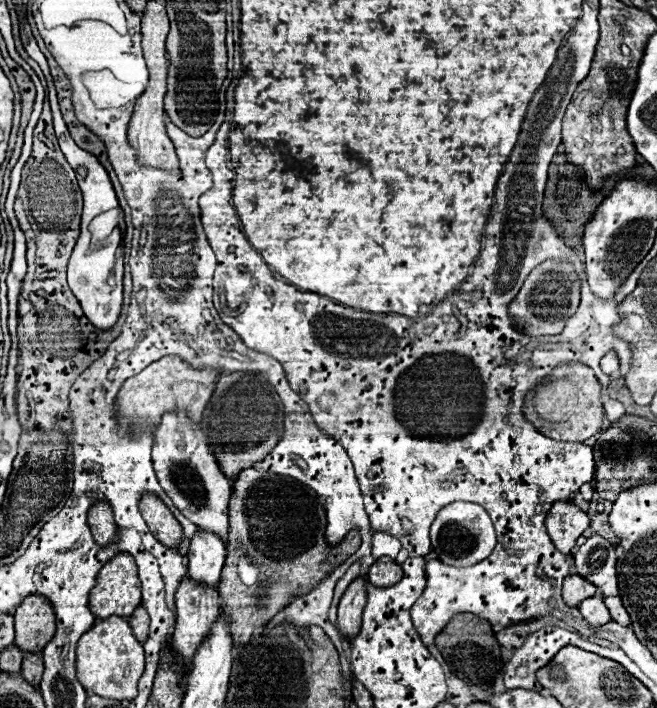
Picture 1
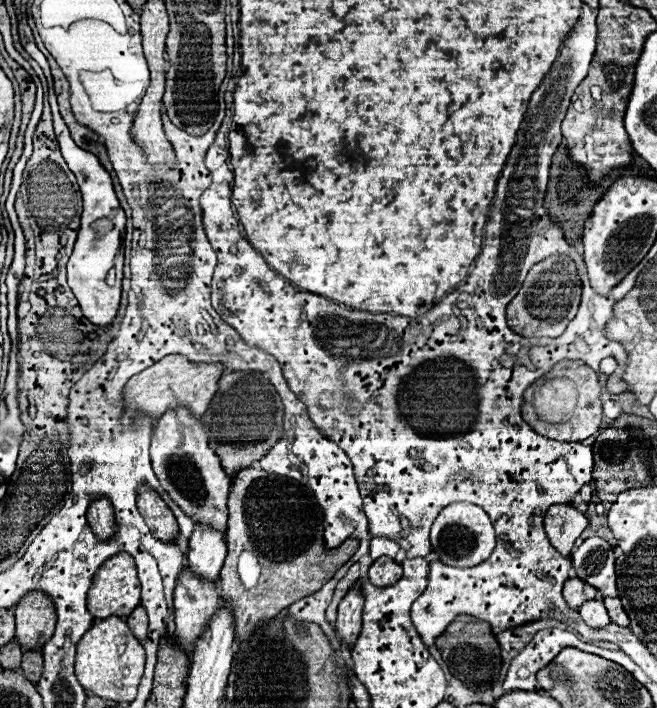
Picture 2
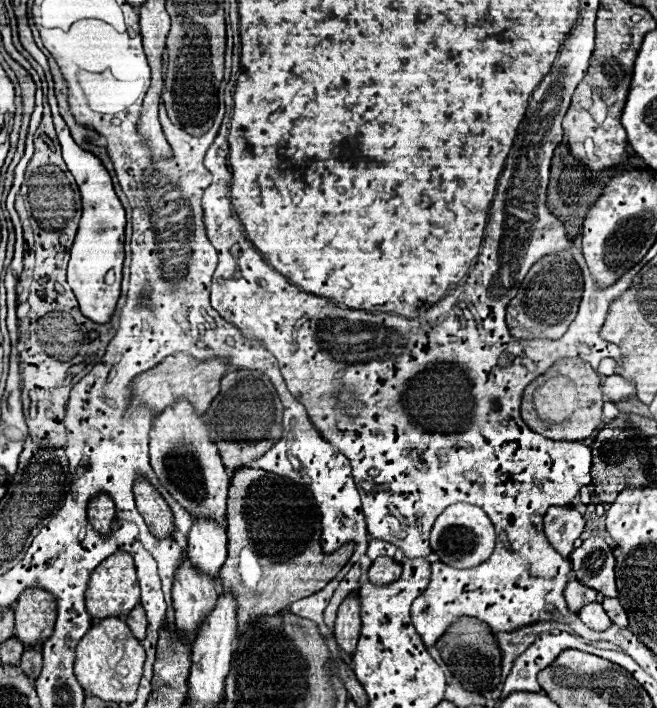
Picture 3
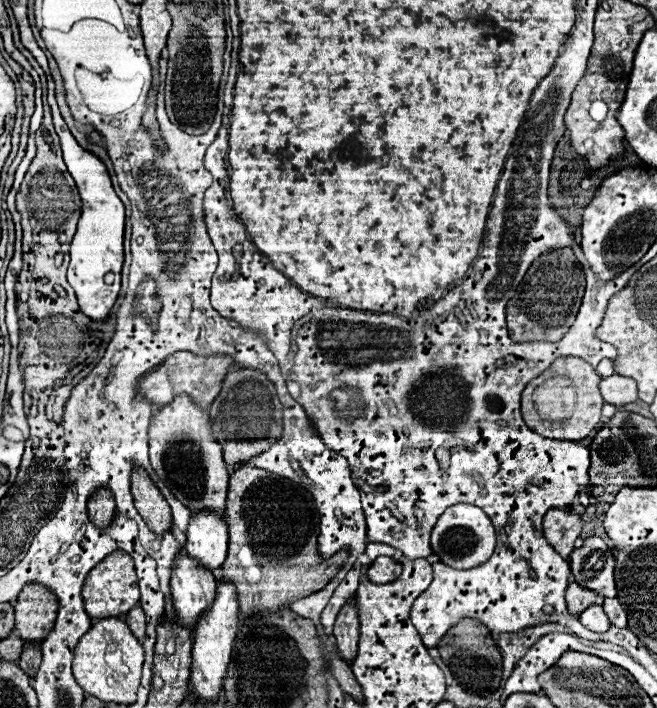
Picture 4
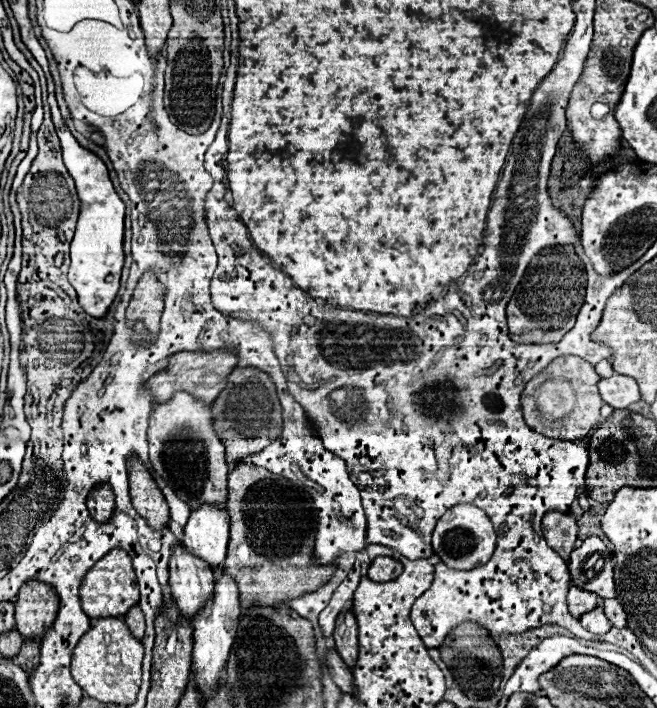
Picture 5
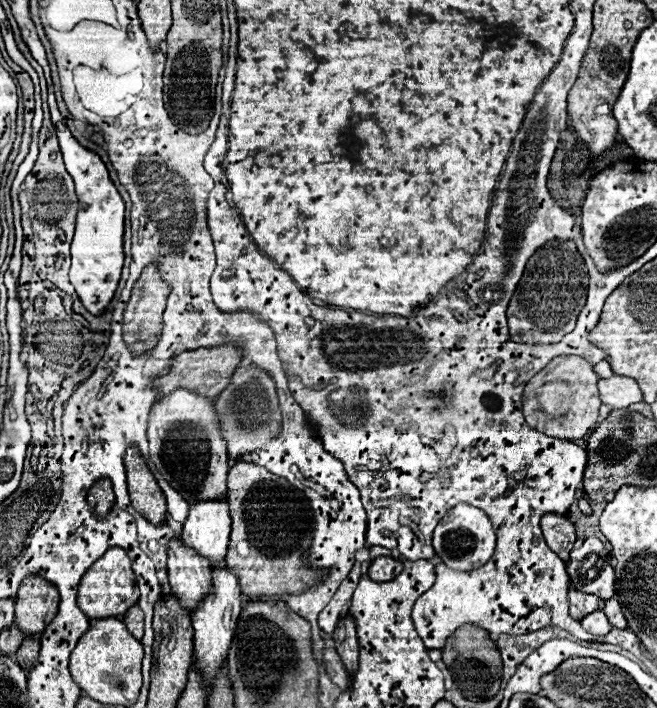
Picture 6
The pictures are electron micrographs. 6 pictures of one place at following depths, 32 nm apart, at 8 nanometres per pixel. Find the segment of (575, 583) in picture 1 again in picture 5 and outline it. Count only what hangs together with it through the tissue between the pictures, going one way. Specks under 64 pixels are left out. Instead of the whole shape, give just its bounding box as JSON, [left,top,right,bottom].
[568,584,600,618]

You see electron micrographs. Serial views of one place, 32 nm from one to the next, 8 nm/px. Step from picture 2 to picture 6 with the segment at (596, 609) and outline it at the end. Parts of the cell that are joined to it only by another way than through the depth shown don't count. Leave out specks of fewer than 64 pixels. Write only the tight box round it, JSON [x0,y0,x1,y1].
[580,608,612,636]

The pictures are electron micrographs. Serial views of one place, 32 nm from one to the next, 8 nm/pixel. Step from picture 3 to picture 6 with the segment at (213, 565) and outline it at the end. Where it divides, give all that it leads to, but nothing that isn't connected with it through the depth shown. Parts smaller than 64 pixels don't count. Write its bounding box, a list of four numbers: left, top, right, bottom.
[182,502,230,564]

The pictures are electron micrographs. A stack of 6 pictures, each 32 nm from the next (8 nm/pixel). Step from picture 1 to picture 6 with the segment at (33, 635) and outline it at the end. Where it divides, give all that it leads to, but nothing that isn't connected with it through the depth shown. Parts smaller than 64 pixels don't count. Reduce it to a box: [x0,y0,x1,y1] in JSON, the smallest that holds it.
[16,578,58,636]

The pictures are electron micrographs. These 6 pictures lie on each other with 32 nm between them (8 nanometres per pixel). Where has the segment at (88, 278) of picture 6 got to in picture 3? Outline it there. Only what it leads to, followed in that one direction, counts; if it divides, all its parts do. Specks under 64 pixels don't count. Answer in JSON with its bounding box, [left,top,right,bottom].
[54,116,124,324]

